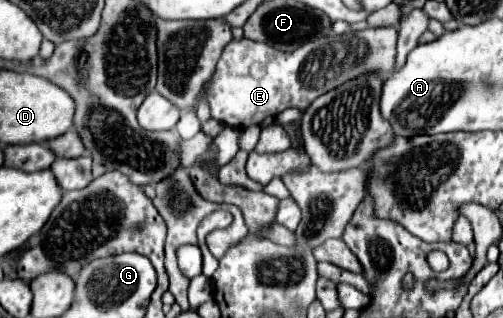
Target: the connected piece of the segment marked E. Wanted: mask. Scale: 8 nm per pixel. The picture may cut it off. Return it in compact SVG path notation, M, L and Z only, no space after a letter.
M368 27L364 31L314 39L292 53L248 39L232 41L226 45L208 89L212 117L224 125L246 129L290 107L304 113L314 99L358 75L368 75L368 71L390 73L394 69L396 39L396 27Z

